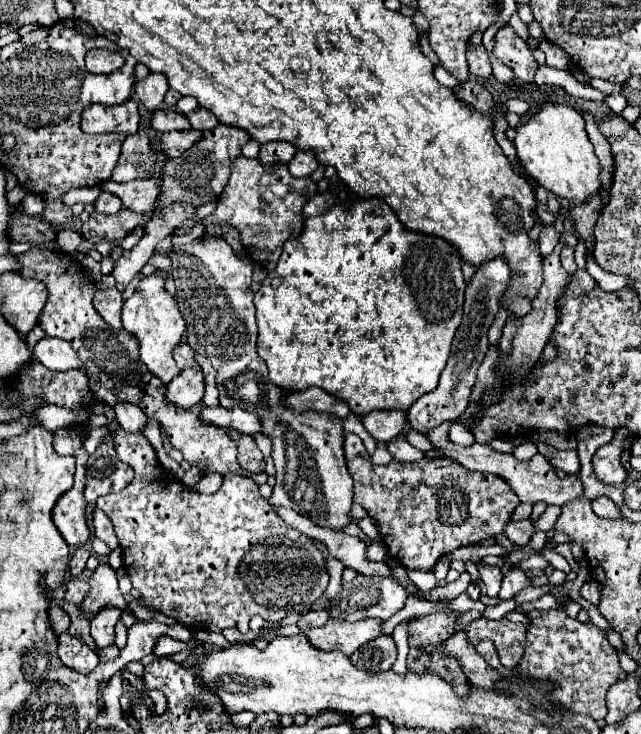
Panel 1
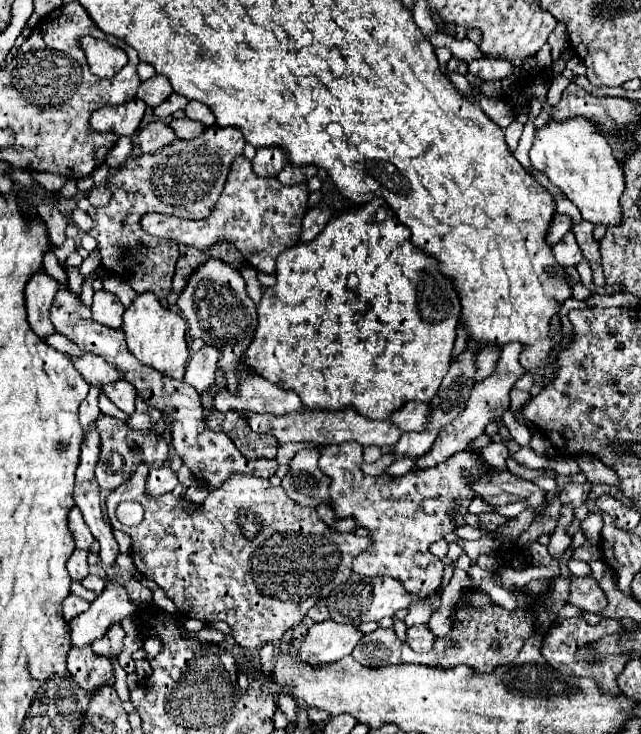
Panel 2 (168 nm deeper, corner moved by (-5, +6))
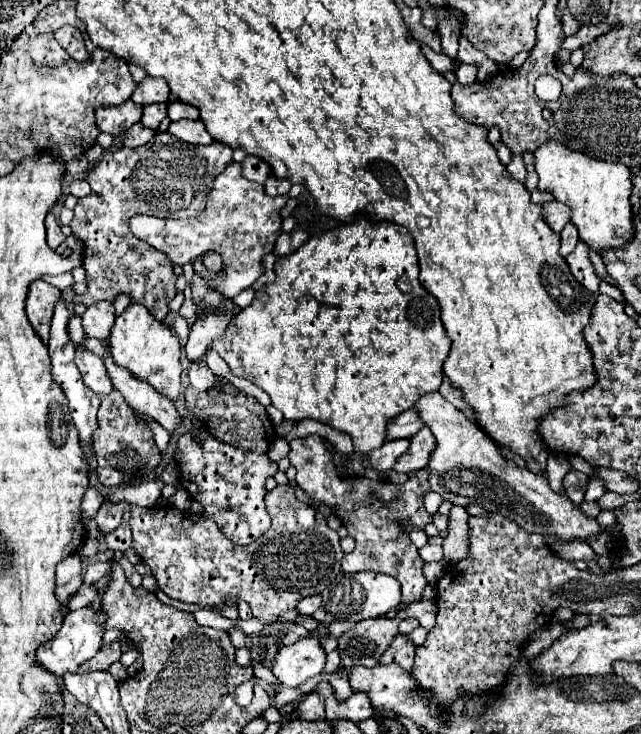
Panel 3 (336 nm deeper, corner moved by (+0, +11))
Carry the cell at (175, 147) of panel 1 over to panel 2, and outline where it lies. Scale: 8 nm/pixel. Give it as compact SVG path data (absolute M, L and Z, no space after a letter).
M152 121L148 123L140 133L138 133L138 145L142 153L152 153L168 145L172 139L176 139L174 131L164 125L162 121Z

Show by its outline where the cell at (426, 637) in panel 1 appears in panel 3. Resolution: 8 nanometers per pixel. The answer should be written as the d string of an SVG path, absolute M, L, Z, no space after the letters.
M397 634L393 644L385 650L385 656L381 656L381 664L401 664L405 670L413 668L413 658L415 658L415 650L417 646L405 636L405 634Z

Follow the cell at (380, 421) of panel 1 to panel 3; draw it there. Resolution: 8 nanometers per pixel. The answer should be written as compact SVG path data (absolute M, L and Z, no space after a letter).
M439 392L423 394L415 402L415 410L437 440L437 448L427 466L431 474L431 490L441 494L451 504L479 504L489 512L501 512L527 532L555 534L561 540L583 540L601 532L597 522L587 518L567 496L555 494L543 476L533 474L527 468L519 468L511 460L507 462L493 440L489 440L485 432L469 422L467 416L451 406Z

